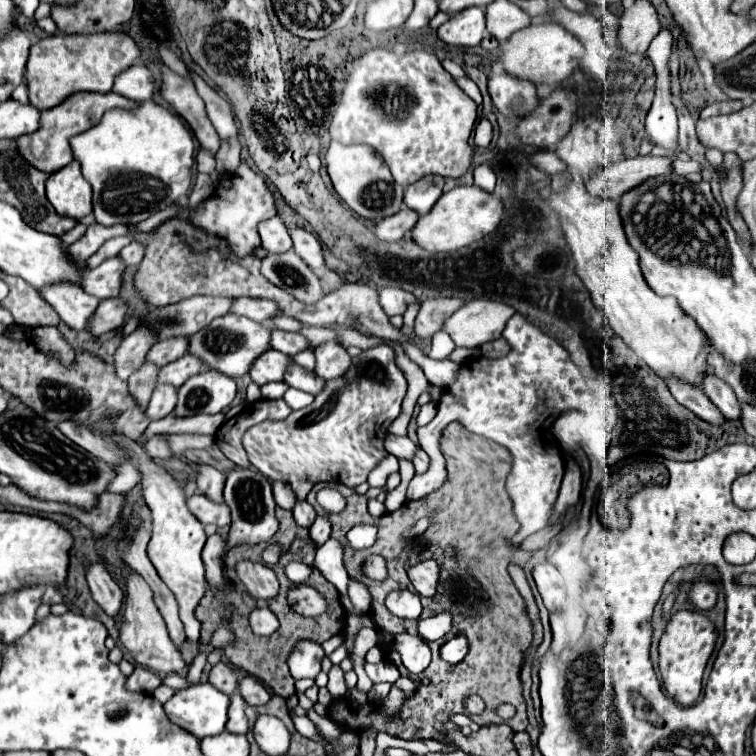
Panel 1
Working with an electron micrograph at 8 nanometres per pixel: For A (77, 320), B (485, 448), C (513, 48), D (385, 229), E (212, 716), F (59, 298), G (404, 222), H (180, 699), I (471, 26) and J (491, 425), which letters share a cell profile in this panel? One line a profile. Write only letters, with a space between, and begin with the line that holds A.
A F
B
C
D G
E H
I
J

